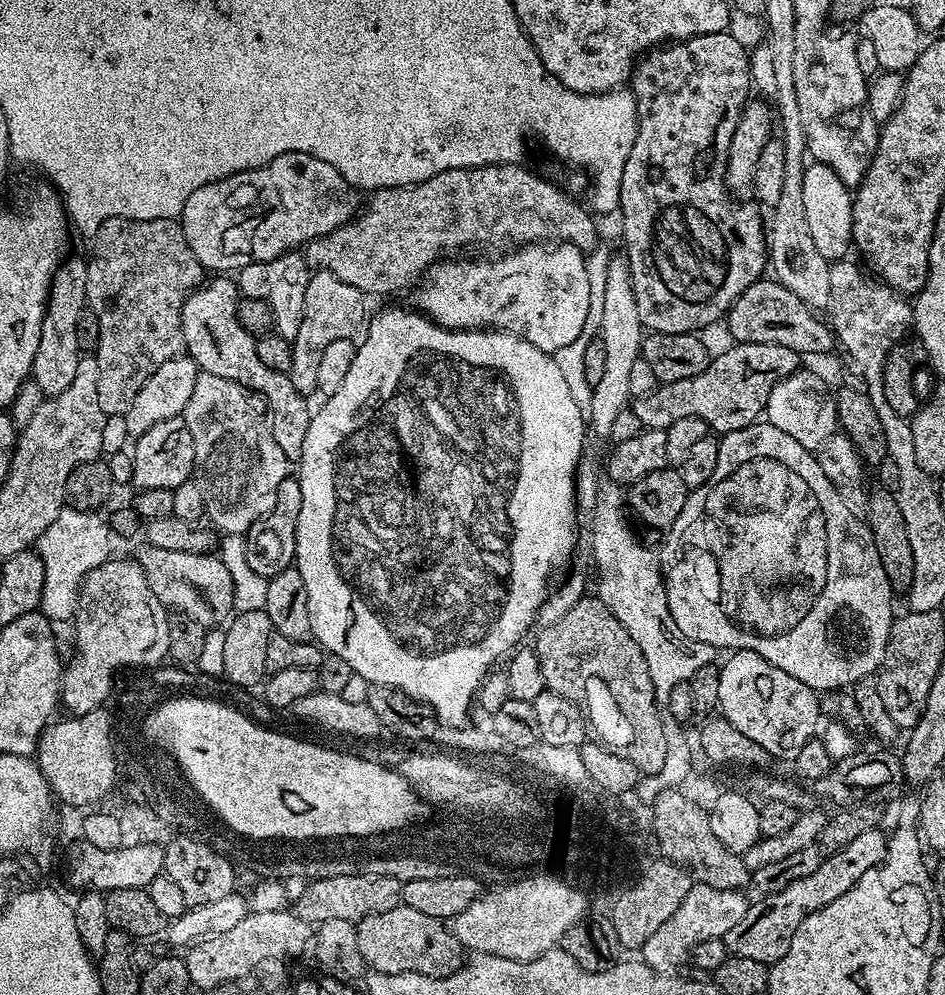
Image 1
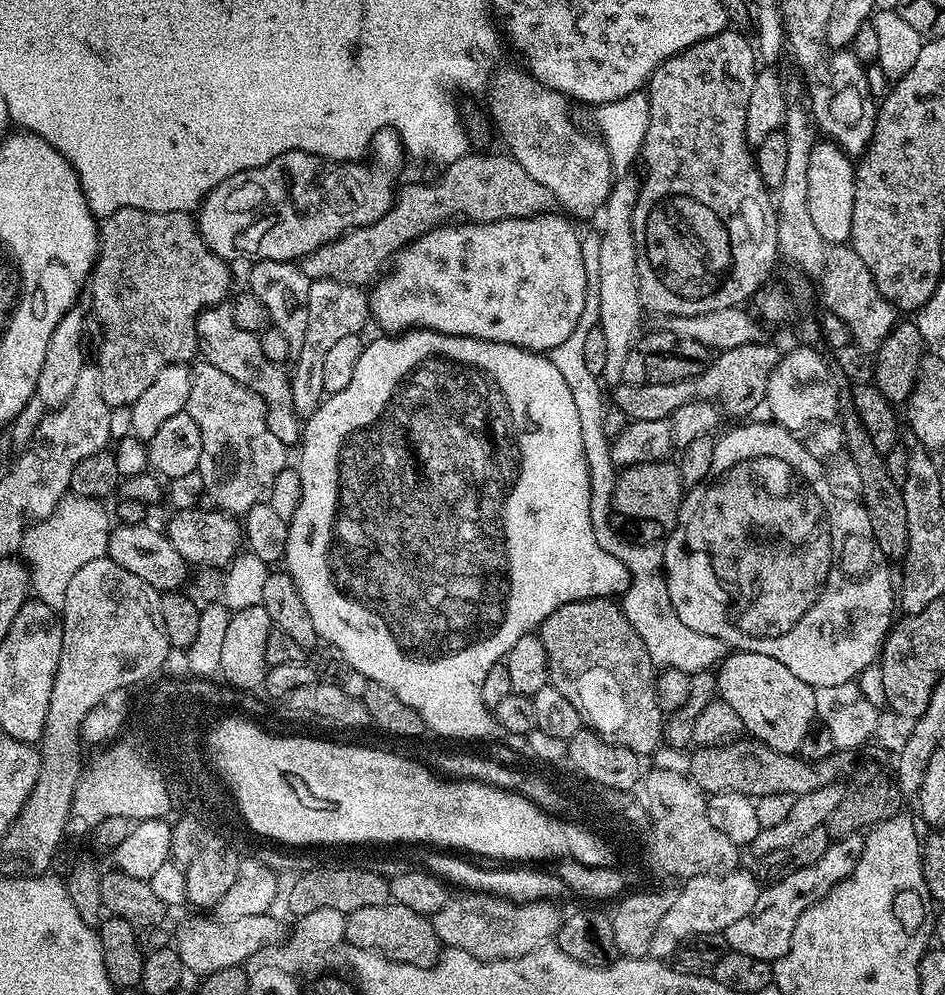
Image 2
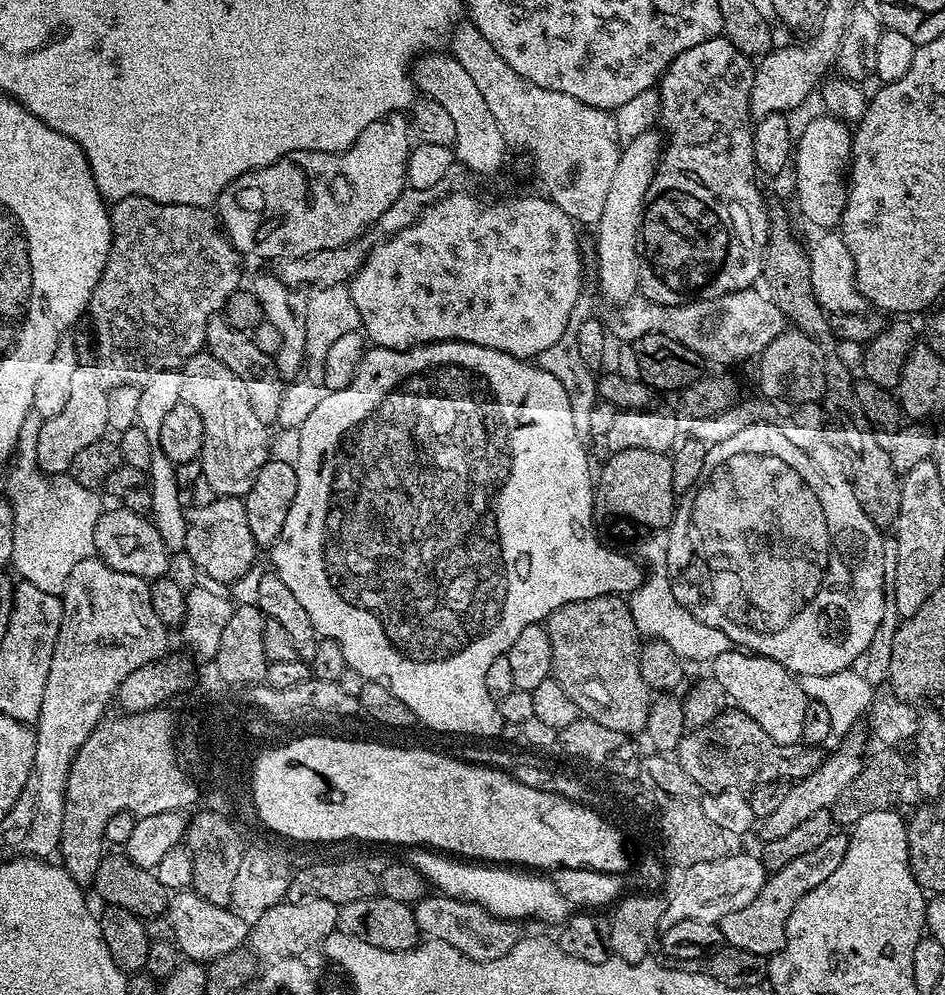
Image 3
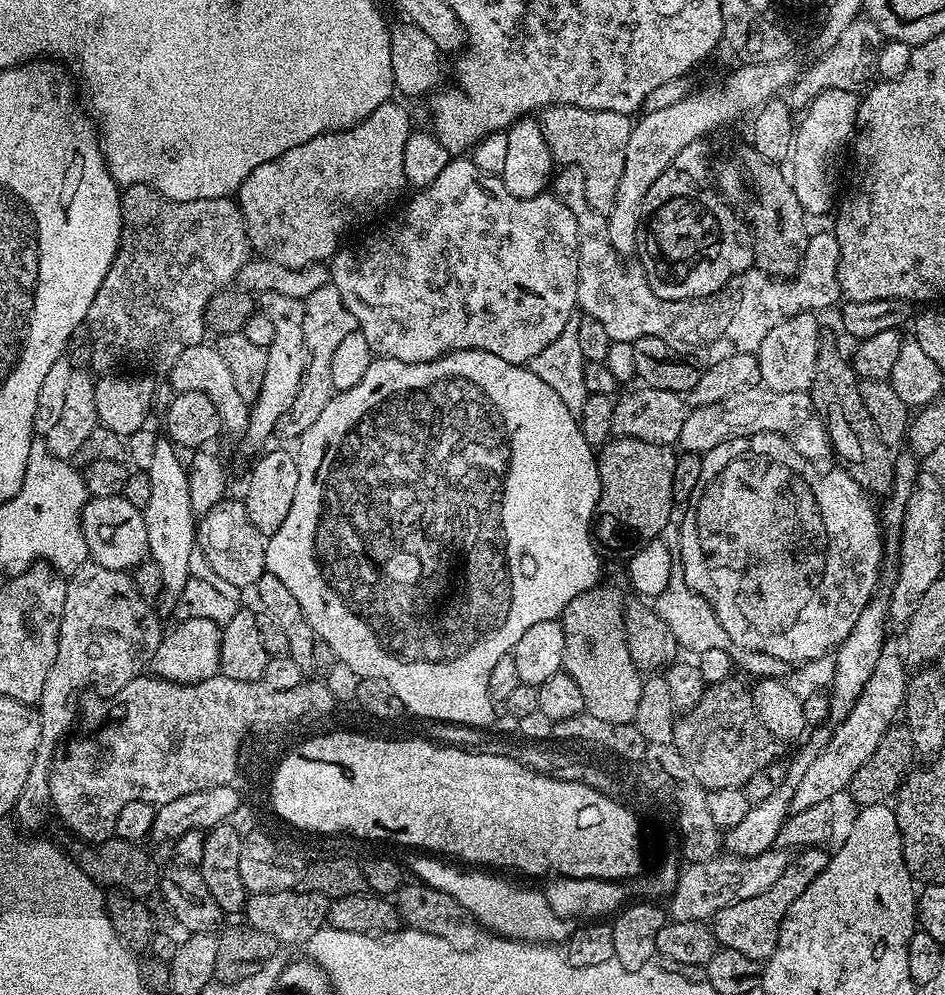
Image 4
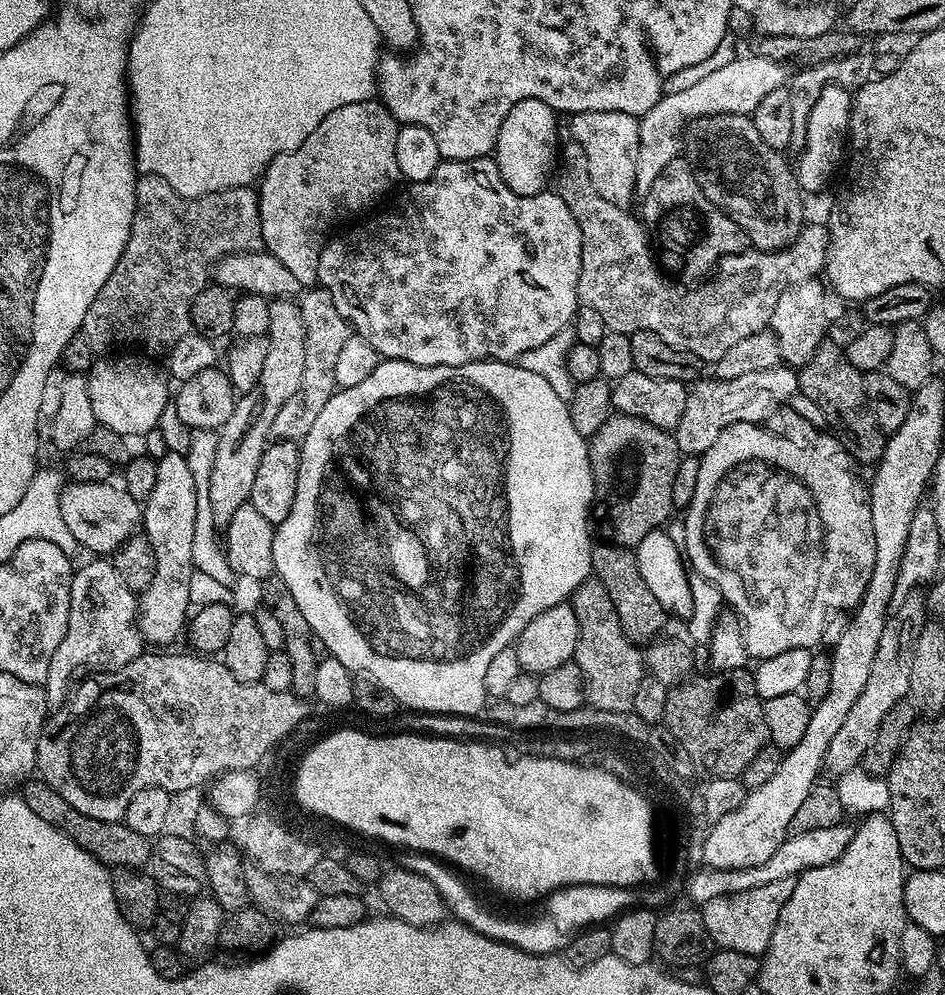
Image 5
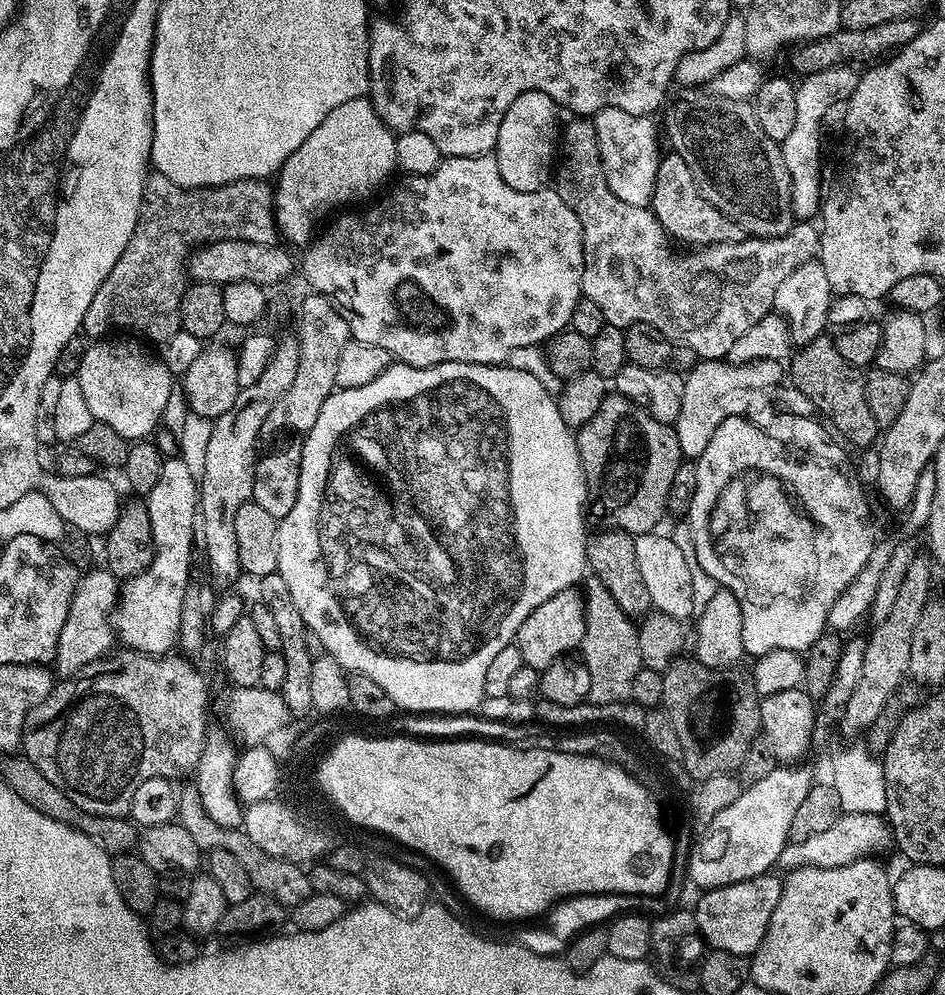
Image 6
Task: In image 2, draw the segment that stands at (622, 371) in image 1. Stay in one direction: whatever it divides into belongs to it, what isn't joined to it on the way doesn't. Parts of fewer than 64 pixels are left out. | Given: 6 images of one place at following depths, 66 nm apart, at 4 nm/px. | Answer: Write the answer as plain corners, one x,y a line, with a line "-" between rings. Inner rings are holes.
620,178
613,183
608,200
602,207
602,216
605,216
608,221
602,226
601,231
599,328
606,338
606,370
602,380
608,386
621,383
622,365
626,363
626,354
633,352
633,345
637,343
638,333
641,331
640,279
636,266
636,243
632,229
632,215
634,214
636,199
640,193
640,184
637,181
624,179
628,178

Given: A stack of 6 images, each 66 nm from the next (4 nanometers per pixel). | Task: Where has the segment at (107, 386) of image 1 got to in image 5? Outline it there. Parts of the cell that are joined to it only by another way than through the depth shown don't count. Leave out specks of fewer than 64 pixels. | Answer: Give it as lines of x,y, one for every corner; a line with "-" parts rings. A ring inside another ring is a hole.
151,174
141,175
136,181
136,209
134,210
134,222
130,230
130,238
126,242
123,254
118,258
118,266
114,266
110,278
106,278
106,286
102,286
102,290
98,290
90,310
86,310
82,336
85,336
88,339
89,346
97,348
100,354
107,353
104,351
107,348
114,347
115,344
141,344
142,347
149,348
152,352
169,353
176,342
181,341
185,335
193,331
192,303
196,295
208,287
210,283
210,269
215,265
216,261
222,256
229,256
232,252
257,251
258,245
261,243
261,234
260,201
257,193
251,187
227,188
221,192
207,192
205,196
194,196
185,199
185,197
178,195
162,178

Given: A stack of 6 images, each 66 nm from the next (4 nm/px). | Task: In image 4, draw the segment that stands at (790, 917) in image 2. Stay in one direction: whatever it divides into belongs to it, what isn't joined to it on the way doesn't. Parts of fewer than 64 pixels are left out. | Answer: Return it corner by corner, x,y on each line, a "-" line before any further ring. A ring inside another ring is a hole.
808,846
799,853
800,857
793,859
782,870
778,882
770,886
770,890
762,890
762,894
754,894
754,898
746,898
742,902
734,902
730,906
722,906
720,910
710,917
710,927
716,936
717,945
720,948
729,948
738,950
738,954
746,954
746,958
754,958
758,961
767,960
770,954
774,954
778,934
780,933
780,924
784,921
784,915
790,910
818,874
828,865
829,853
820,846

